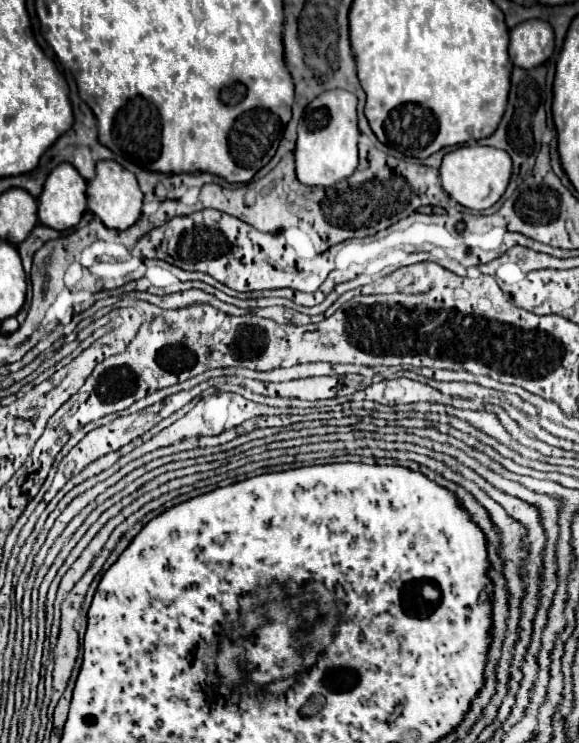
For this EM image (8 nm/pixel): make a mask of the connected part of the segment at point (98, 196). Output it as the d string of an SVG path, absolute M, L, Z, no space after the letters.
M99 161L97 175L87 185L87 207L111 229L127 229L141 215L143 193L137 185L137 179L131 171L123 169L117 161Z

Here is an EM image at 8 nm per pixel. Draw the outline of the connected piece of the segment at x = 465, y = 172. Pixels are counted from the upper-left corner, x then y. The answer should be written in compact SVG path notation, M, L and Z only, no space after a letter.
M463 145L445 153L439 169L441 187L445 189L445 193L459 205L475 211L483 211L495 205L497 199L507 189L509 177L511 177L511 157L501 149L483 145Z

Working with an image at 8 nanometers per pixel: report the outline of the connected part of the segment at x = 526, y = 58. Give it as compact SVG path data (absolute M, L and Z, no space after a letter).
M529 19L511 29L509 57L515 67L533 69L553 53L553 29L547 21Z

